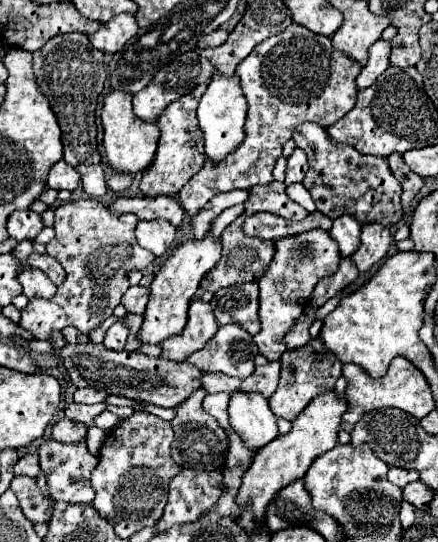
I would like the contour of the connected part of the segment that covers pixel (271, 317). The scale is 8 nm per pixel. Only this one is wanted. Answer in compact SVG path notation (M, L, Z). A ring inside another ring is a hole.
M321 229L305 231L301 235L291 235L289 239L277 239L273 241L273 245L275 245L273 261L259 279L261 331L253 337L253 341L259 347L259 353L269 361L275 361L283 355L283 351L287 349L283 343L283 335L303 313L303 305L311 297L311 291L315 289L317 281L337 271L337 259L339 259L337 243L333 243L331 235Z

